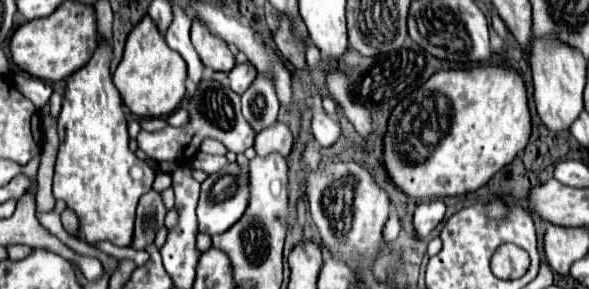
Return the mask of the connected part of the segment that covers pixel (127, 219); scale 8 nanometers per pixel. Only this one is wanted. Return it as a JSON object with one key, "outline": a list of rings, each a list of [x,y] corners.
{"outline":[[[100,43],[90,63],[68,77],[62,113],[58,117],[60,149],[54,167],[54,199],[78,215],[74,237],[88,245],[110,241],[130,247],[138,199],[152,189],[156,173],[128,147],[126,115],[118,89],[110,77],[112,47]]]}

